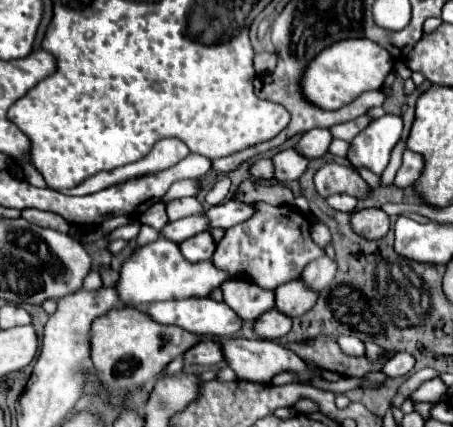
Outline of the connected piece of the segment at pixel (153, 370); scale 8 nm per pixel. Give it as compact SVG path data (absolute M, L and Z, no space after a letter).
M114 308L104 316L94 320L92 326L92 362L100 372L104 382L104 394L110 396L112 404L122 402L122 394L132 386L142 386L148 380L154 380L170 360L182 356L194 344L206 340L208 336L192 334L180 326L166 326L154 322L146 312L136 308Z

